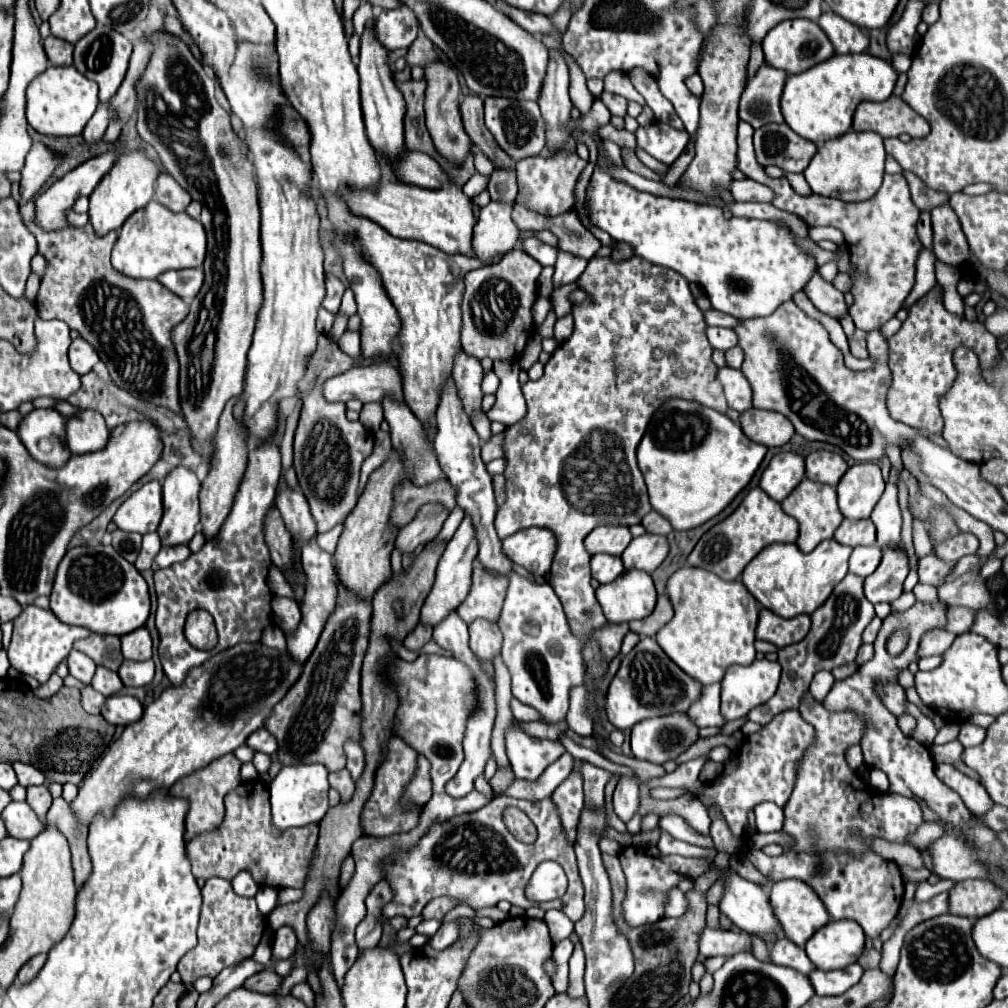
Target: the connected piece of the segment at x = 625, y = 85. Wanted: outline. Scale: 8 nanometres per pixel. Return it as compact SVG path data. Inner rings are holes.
M619 71L611 72L603 81L605 91L622 95L628 101L636 101L642 107L646 105L644 98L636 91L626 73Z

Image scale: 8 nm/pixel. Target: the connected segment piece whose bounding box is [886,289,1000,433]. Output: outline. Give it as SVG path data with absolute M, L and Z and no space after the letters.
M928 293L910 307L908 319L902 323L900 331L888 337L888 365L892 369L892 387L888 393L888 409L896 421L910 427L924 427L932 433L942 433L942 417L938 409L938 399L952 385L956 369L952 367L952 353L958 345L970 347L978 359L980 367L988 369L1000 359L996 347L996 337L980 323L970 323L964 317L954 317L944 309L938 293Z

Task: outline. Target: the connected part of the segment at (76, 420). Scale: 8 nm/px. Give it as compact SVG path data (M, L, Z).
M82 409L66 417L66 443L74 455L102 449L110 437L104 417L94 409Z

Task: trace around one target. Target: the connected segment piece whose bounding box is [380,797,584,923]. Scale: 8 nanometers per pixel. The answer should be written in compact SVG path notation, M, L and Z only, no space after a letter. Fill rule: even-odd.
M496 797L492 799L492 803L488 803L478 811L432 823L428 833L420 837L416 845L412 845L406 851L398 849L380 863L382 879L388 881L394 893L392 901L384 905L382 915L384 917L420 915L426 903L436 897L450 897L458 905L468 905L472 909L494 907L502 899L510 901L512 907L528 909L536 903L526 897L526 885L534 869L548 859L560 863L562 869L566 871L568 891L564 893L564 897L548 903L540 903L538 907L562 909L572 922L576 923L584 915L584 885L578 875L574 849L566 843L560 821L558 817L554 817L554 805L550 805L550 799L544 799L540 803L530 803L512 797ZM508 807L522 809L536 825L538 839L532 845L518 841L506 829L502 821L502 813Z

